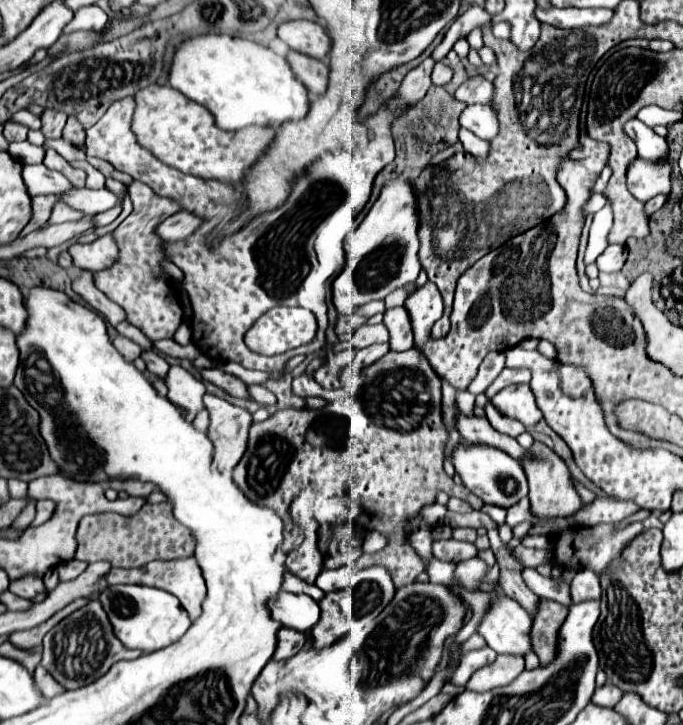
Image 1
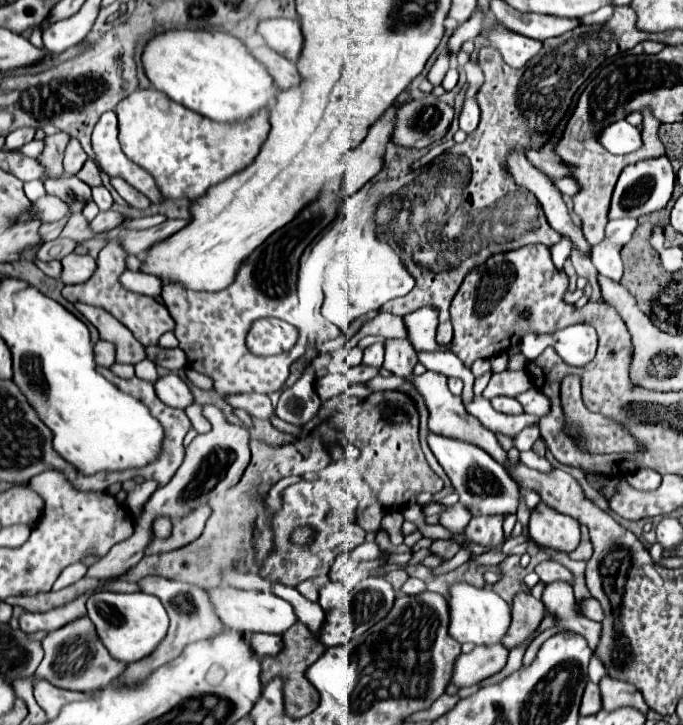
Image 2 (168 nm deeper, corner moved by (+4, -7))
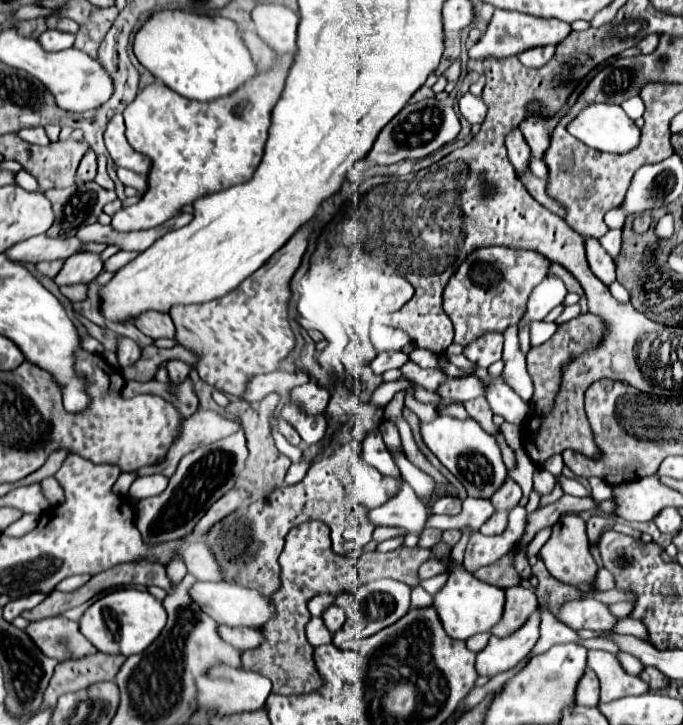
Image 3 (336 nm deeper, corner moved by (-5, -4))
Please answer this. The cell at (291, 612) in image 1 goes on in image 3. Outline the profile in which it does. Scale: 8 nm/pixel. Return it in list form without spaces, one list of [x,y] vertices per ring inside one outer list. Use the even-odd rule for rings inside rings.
[[[220,581],[220,583],[196,583],[190,589],[190,595],[198,605],[202,605],[204,613],[210,613],[216,623],[230,625],[230,627],[264,627],[270,619],[276,617],[274,603],[268,595],[262,595],[256,589],[232,583],[232,581]]]

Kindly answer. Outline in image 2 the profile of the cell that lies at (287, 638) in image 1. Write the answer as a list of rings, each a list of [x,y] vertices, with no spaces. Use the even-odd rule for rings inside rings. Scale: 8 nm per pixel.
[[[249,632],[249,634],[245,634],[245,640],[249,640],[249,646],[253,648],[253,652],[257,652],[257,656],[277,654],[281,650],[281,636]]]

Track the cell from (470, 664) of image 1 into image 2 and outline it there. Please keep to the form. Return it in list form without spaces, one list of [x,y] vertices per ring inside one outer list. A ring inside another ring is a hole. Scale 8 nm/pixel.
[[[497,644],[493,648],[473,648],[469,654],[461,654],[455,662],[453,672],[453,684],[457,686],[473,686],[481,680],[501,672],[505,668],[505,660],[509,656],[509,650],[503,648],[503,644]]]

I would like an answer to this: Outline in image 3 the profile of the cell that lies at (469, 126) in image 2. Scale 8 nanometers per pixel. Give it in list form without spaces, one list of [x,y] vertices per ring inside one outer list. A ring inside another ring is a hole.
[[[464,93],[458,101],[458,107],[460,107],[460,115],[468,119],[468,123],[472,125],[482,123],[488,113],[488,107],[484,105],[484,101],[480,97],[474,97],[472,93]]]

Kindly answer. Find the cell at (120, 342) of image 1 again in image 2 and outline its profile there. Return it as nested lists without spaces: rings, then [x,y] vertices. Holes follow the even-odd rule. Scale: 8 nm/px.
[[[97,342],[93,346],[93,356],[95,356],[99,366],[109,368],[115,362],[115,346],[109,344],[109,342]]]

